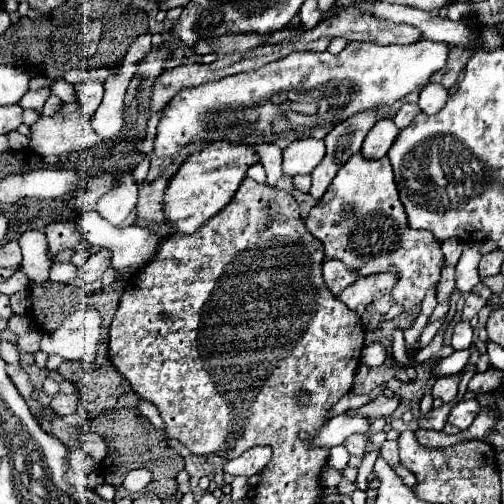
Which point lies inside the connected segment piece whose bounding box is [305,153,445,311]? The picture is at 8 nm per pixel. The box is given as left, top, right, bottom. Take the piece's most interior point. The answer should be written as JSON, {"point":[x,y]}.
{"point":[360,221]}

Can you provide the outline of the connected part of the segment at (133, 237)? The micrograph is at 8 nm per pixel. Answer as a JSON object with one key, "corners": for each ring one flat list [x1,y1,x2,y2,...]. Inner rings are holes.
{"corners":[[85,211,79,221,77,221,77,229,83,233,83,237,91,243,91,245,105,245,107,249,113,251,113,269,119,273,125,273,127,277,133,275,137,269,141,269,143,265,149,263,149,259,155,255,157,245,159,245,159,237,149,233,143,227,127,227,127,229,119,229,109,225,97,211]]}

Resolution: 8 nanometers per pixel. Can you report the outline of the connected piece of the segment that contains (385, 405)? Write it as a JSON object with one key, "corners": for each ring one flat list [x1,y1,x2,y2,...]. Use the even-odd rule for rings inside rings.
{"corners":[[381,395,377,401,361,407,359,413,363,413,365,417,371,417,371,419,375,419,375,417,387,417,387,415,391,415,401,405,401,401,403,401,401,395,393,395,393,397]]}

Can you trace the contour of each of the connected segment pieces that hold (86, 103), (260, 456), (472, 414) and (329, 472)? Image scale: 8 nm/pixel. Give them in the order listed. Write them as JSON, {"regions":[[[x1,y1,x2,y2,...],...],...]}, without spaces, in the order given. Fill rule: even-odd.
{"regions":[[[87,77,87,79,75,84,74,89,76,101,81,103,85,117,91,121,99,103,101,103,101,97,103,97,103,83,99,79]],[[253,447,249,451,245,451,241,457,231,459,225,463,225,471,229,475,243,475,243,477,251,477,255,473,259,473,271,459,271,449,269,447]],[[463,399,461,403,457,403,449,415,449,423,455,425,457,429,465,431,467,427,471,427,471,423,475,421,475,417,479,415,481,405,475,399]],[[325,467,325,471,321,473,321,479,327,481,327,487,337,487,339,481,343,479,343,473,341,471,335,471,331,467]]]}

